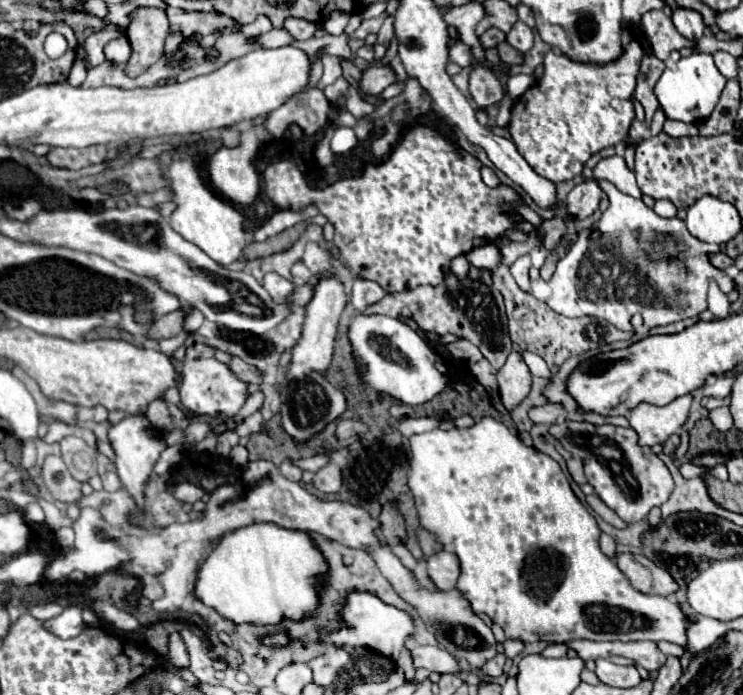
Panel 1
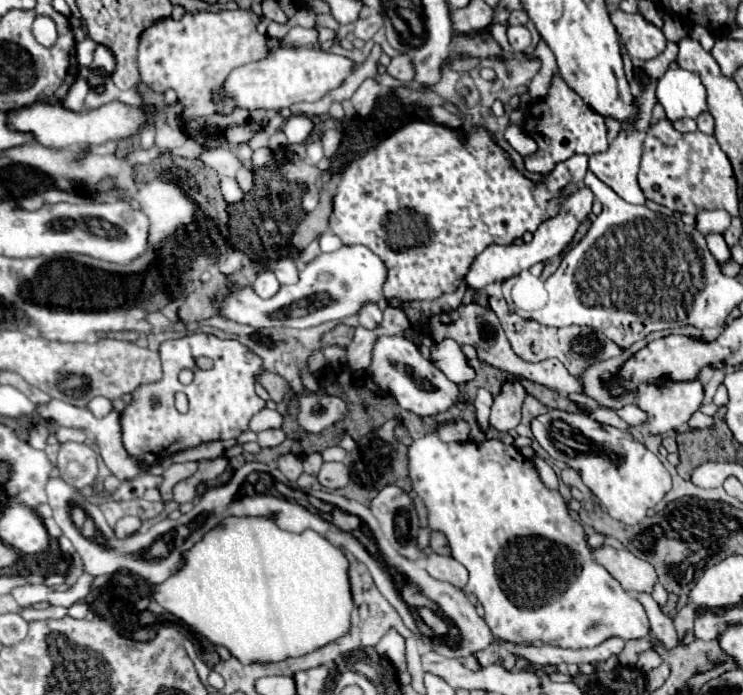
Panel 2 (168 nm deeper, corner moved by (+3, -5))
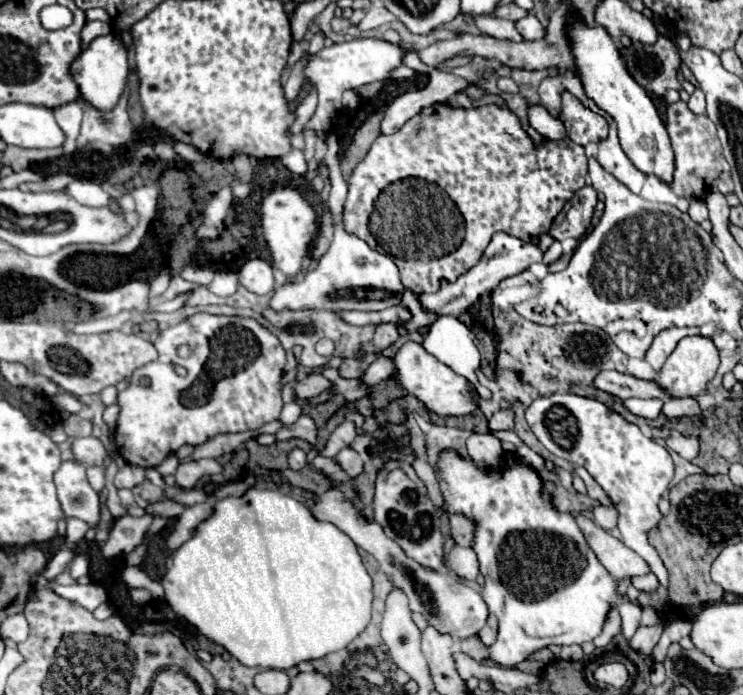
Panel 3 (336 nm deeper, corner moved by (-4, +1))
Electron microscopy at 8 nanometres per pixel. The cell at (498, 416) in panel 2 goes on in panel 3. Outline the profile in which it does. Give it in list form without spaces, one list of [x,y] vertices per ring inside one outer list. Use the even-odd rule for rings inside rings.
[[[500,410],[500,412],[496,412],[496,414],[490,418],[488,428],[490,428],[492,432],[498,432],[498,430],[512,430],[512,428],[514,428],[512,412],[510,412],[510,410]]]

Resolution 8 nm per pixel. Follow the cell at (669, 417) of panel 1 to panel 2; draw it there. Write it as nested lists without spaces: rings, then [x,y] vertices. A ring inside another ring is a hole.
[[[661,382],[661,386],[643,386],[637,394],[637,408],[647,414],[647,420],[641,424],[649,434],[665,434],[671,430],[679,430],[689,422],[693,412],[699,410],[703,400],[701,382]]]

